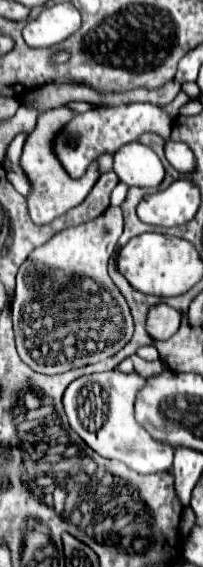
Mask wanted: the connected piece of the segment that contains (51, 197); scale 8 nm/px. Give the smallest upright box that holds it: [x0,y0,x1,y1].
[20,106,98,224]

